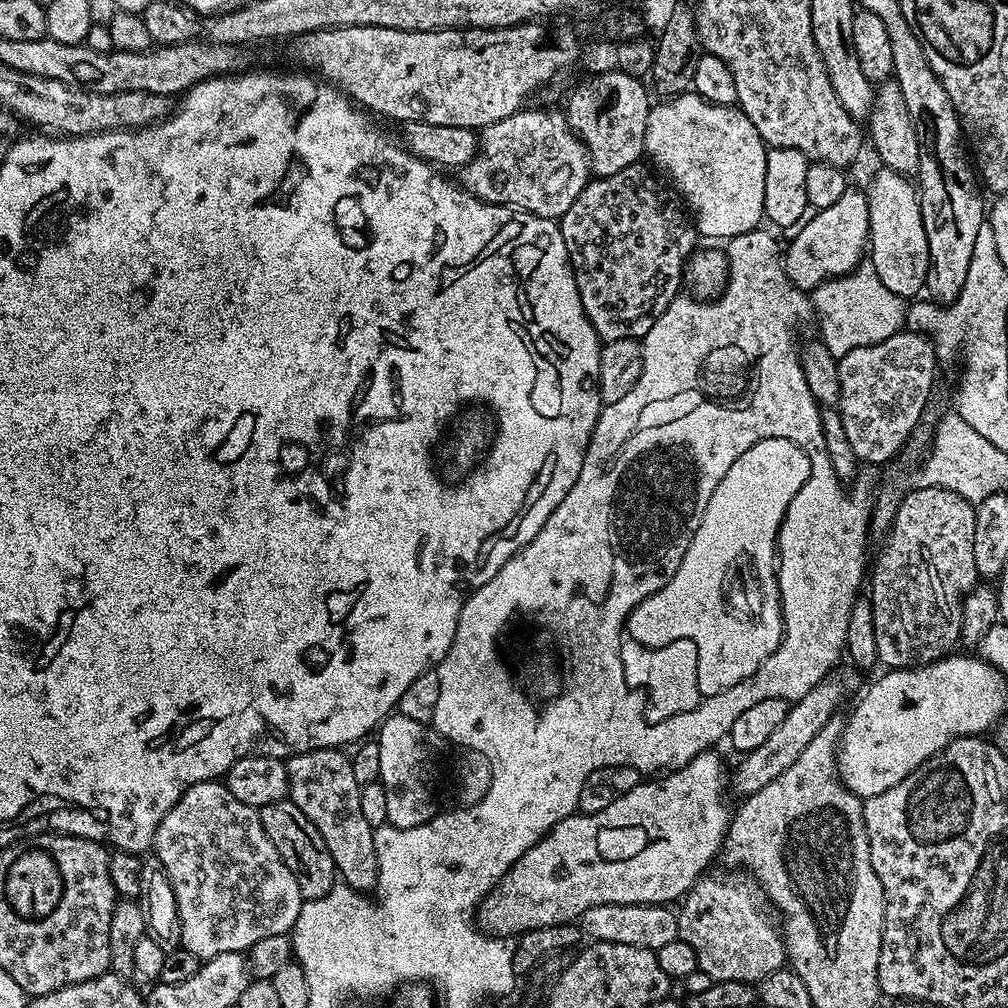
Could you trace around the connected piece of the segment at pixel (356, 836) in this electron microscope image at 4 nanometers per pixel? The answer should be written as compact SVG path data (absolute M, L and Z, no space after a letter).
M313 748L311 752L287 757L286 792L290 800L292 796L291 807L302 810L318 830L322 842L326 842L326 850L330 850L330 858L334 858L339 879L347 887L356 889L359 884L368 884L368 880L372 880L374 829L366 818L362 818L362 785L354 782L352 761L342 753L340 748Z

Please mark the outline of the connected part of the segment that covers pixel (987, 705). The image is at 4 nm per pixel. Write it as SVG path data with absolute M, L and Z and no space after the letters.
M956 655L919 668L885 671L865 690L856 712L872 716L872 724L849 715L838 745L838 773L845 788L861 798L882 794L957 736L980 736L1005 715L1004 686L996 668L975 655Z

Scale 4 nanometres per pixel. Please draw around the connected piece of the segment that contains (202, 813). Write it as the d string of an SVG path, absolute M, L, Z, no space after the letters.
M203 780L200 784L192 784L178 798L178 802L162 818L160 825L156 827L156 836L152 839L152 848L158 859L159 867L163 868L164 873L168 876L168 881L174 892L176 899L176 913L180 915L180 942L182 948L189 951L190 954L199 957L201 961L212 960L218 954L227 952L247 953L256 942L261 942L262 938L270 938L271 935L282 935L291 933L298 918L302 897L298 890L296 876L282 862L282 858L274 850L270 838L260 825L260 818L257 809L246 806L238 802L230 794L228 788L216 780Z

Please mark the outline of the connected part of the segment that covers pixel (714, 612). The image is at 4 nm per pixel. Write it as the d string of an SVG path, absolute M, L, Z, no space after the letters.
M786 438L759 440L754 446L750 446L750 450L746 450L746 454L742 454L742 458L735 460L730 470L726 470L726 478L722 478L714 494L710 494L710 502L682 558L682 566L678 566L674 578L670 578L670 582L662 586L662 590L652 593L650 598L636 604L635 610L629 616L630 646L634 650L634 636L638 646L638 652L626 652L624 648L624 662L632 684L634 684L634 664L630 664L630 654L658 652L658 648L662 652L662 646L664 650L672 652L676 646L676 648L684 648L686 656L682 660L700 660L700 664L696 664L700 666L700 688L704 692L718 694L718 688L721 693L752 676L766 662L770 650L782 647L782 642L786 642L786 634L782 630L768 631L776 623L777 627L790 609L783 602L773 602L766 604L766 614L758 618L758 608L763 605L763 602L758 602L758 596L765 594L762 594L762 590L756 590L760 584L756 576L760 568L764 568L764 572L777 570L776 536L780 533L780 523L784 520L790 502L794 502L794 494L798 494L806 478L813 475L814 469L812 463L808 461L808 455L797 444Z

